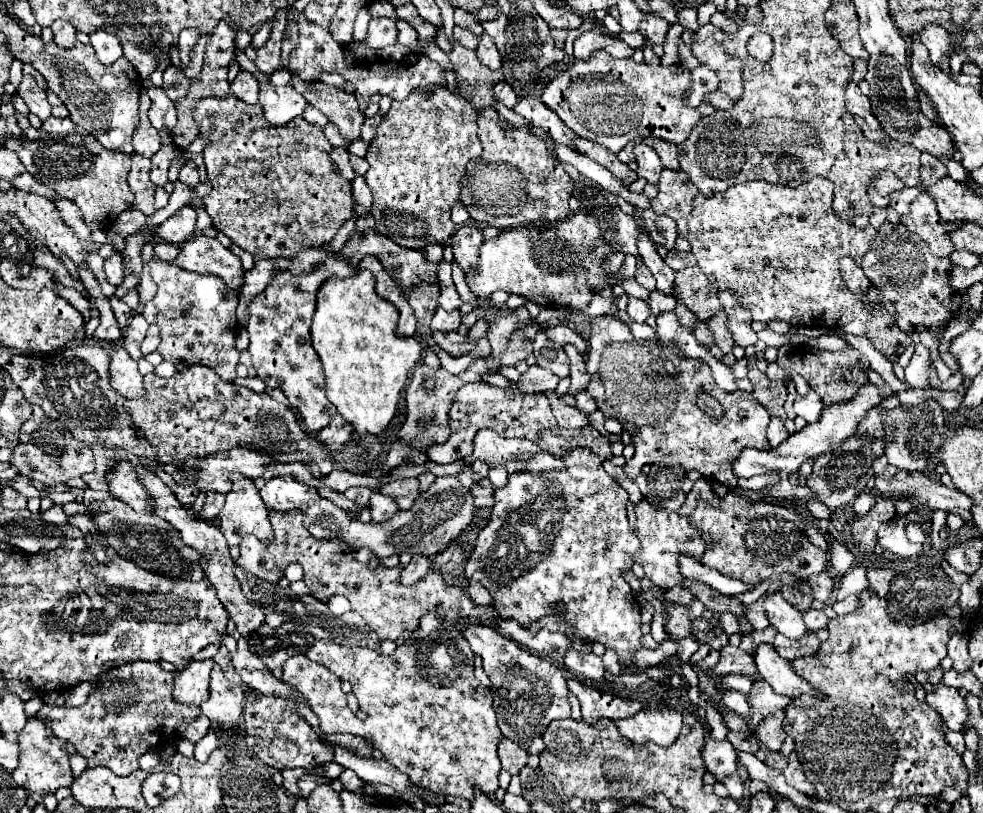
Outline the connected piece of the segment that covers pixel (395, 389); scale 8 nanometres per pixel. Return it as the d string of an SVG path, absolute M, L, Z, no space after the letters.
M358 270L350 278L330 276L318 290L310 334L326 372L326 396L358 434L378 434L394 418L400 392L424 346L394 334L398 310L374 292L374 278Z

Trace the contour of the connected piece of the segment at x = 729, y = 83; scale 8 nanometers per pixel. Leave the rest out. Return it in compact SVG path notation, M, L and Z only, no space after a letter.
M704 24L694 32L692 52L718 74L720 90L724 90L732 100L742 96L742 62L738 56L726 54L724 46L714 40L712 24Z

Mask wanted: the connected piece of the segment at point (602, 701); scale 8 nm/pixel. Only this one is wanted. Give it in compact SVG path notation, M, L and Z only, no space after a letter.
M568 680L568 688L578 696L582 706L582 718L588 724L596 724L600 718L610 718L610 720L628 718L634 716L638 710L642 710L640 702L624 700L608 692L598 692L590 686L580 684L578 680Z

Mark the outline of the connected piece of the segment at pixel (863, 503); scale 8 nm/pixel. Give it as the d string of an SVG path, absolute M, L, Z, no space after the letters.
M862 492L862 494L856 498L856 502L854 502L854 512L856 512L858 516L866 516L866 514L872 510L874 504L876 504L876 498L874 498L872 494Z

